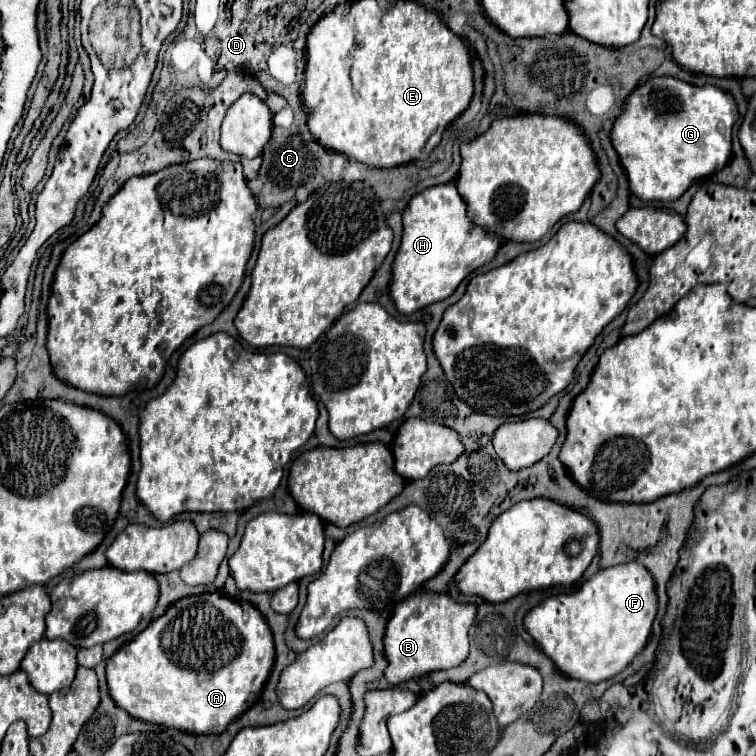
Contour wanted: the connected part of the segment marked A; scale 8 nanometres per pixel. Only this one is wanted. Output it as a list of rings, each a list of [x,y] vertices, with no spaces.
[[[214,591],[188,595],[172,603],[162,617],[152,621],[136,639],[122,645],[108,659],[106,677],[114,703],[134,719],[196,735],[220,735],[228,723],[246,713],[248,707],[260,699],[272,665],[274,639],[264,615],[246,601],[232,601]]]

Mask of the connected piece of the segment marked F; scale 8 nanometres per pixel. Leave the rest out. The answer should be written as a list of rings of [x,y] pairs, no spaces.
[[[632,561],[600,569],[572,593],[544,599],[524,617],[524,627],[560,673],[600,683],[620,673],[646,647],[656,611],[654,579],[644,565]]]

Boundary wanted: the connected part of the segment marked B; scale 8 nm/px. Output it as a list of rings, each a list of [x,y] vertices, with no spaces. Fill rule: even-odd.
[[[418,591],[402,599],[386,625],[384,633],[384,655],[388,667],[384,677],[390,685],[422,677],[438,669],[452,669],[468,657],[468,629],[474,623],[476,605],[460,605],[444,593]]]

